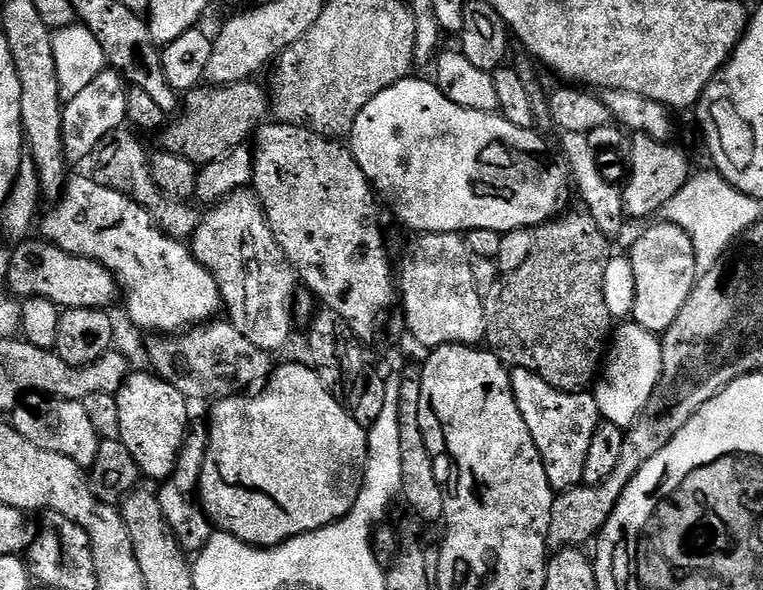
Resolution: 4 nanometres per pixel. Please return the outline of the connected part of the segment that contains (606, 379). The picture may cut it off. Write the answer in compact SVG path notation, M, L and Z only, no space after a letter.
M634 322L621 323L611 333L610 347L594 384L596 405L601 417L619 430L629 428L642 414L646 402L650 402L650 394L654 394L654 386L658 386L661 374L662 358L657 333L648 332Z

